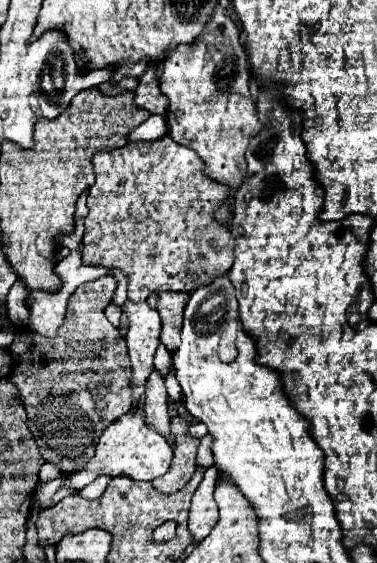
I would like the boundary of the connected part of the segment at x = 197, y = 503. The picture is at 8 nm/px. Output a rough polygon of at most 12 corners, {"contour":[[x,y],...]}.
{"contour":[[209,466],[193,494],[189,530],[201,542],[217,522],[213,490],[217,468]]}

